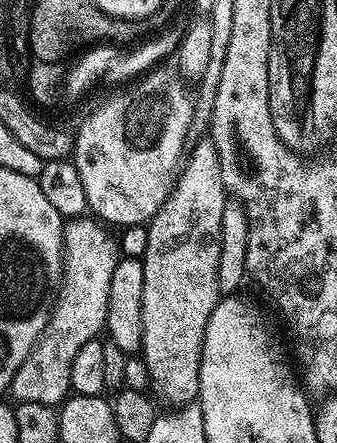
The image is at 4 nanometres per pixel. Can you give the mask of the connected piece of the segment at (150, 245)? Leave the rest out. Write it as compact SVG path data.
M208 136L195 142L172 194L144 231L143 340L139 354L145 360L152 393L173 408L198 401L207 322L222 297L219 252L227 195L215 144Z

